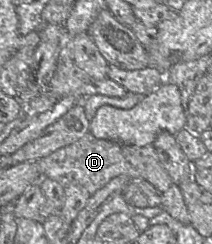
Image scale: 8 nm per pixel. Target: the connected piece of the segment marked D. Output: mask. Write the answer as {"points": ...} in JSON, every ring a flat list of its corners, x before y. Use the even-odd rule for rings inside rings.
{"points":[[87,132,76,142,58,149,38,162,41,178,57,181,63,187,69,184,78,184,84,187,90,195,119,175,126,175,131,179,144,179,158,191,161,198,160,207,164,212,167,212,181,224,190,224,189,213,181,189,161,165,153,144,146,146,126,145,115,141,98,139,90,132]]}

